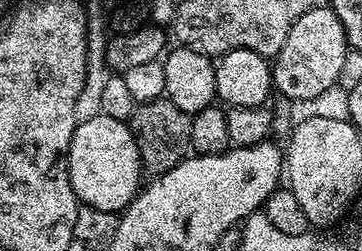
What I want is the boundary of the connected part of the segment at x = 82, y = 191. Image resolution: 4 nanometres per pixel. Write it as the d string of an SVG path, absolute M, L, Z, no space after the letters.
M105 114L77 122L76 131L70 140L68 175L77 199L83 205L112 214L126 209L142 186L140 153L131 125Z

